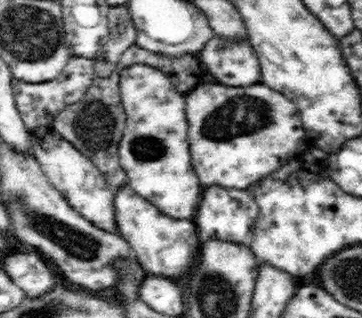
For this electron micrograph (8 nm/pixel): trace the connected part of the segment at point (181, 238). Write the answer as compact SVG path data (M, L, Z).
M130 186L119 187L114 194L114 222L117 231L131 245L135 259L144 271L153 275L179 277L193 267L193 255L197 255L197 231L191 221L169 219L153 204L146 202Z

